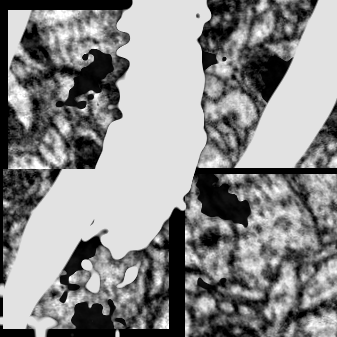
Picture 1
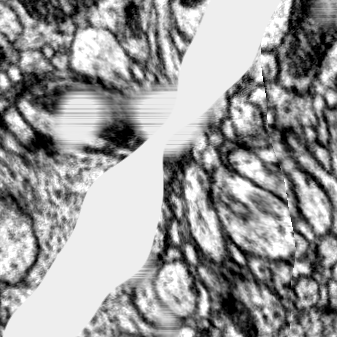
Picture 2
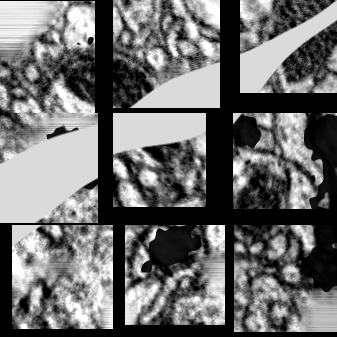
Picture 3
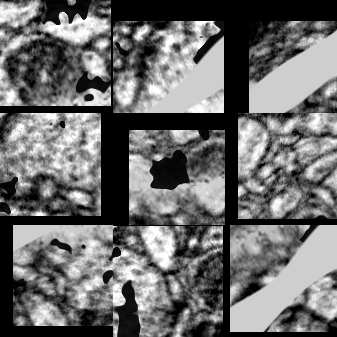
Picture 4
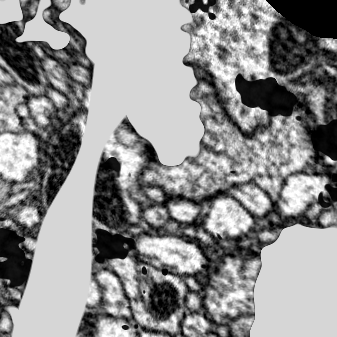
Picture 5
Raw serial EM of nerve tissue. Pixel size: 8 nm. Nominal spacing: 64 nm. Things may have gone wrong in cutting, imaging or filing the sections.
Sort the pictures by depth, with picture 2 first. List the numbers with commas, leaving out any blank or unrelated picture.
2, 5, 3, 4, 1

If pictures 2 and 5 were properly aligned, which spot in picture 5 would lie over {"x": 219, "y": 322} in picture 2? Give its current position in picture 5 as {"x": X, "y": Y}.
{"x": 250, "y": 261}

